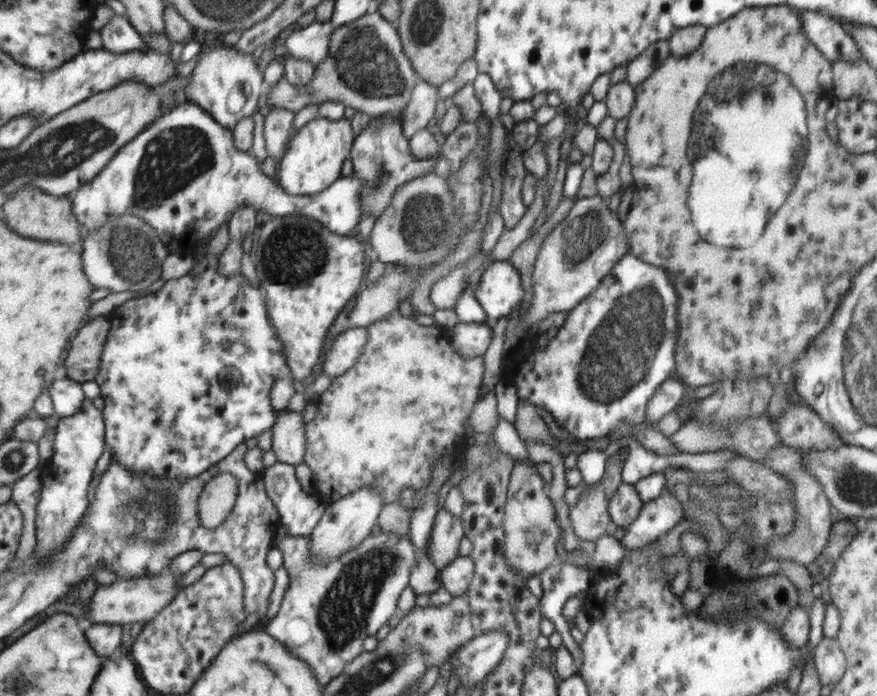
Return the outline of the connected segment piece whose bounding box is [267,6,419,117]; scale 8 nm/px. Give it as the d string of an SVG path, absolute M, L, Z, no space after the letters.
M373 6L359 20L336 28L331 38L329 56L321 66L316 67L311 84L305 88L283 82L269 86L267 104L297 113L311 104L334 101L371 117L403 113L413 85L419 78L411 68L397 34L395 25L385 21Z

